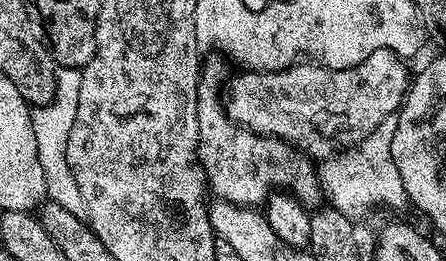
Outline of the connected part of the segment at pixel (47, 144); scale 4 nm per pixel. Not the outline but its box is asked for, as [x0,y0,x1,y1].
[31,68,85,217]

